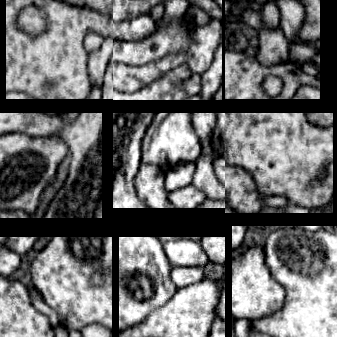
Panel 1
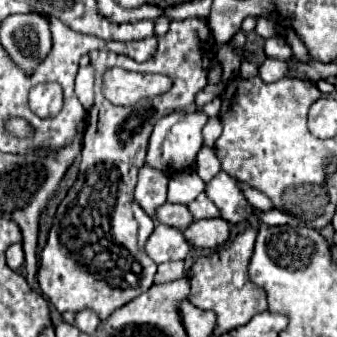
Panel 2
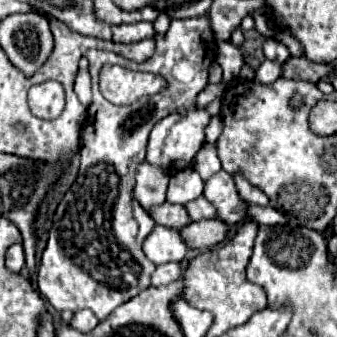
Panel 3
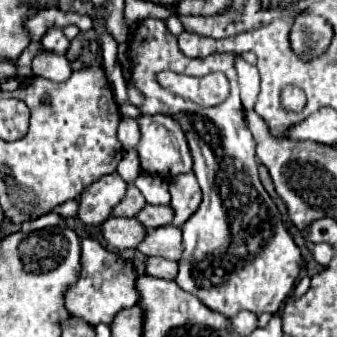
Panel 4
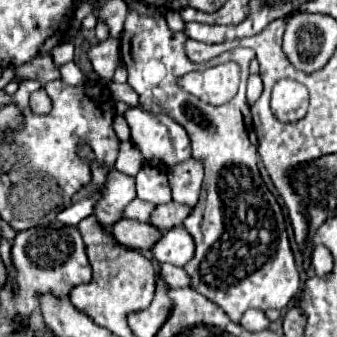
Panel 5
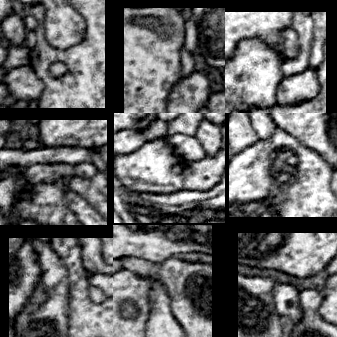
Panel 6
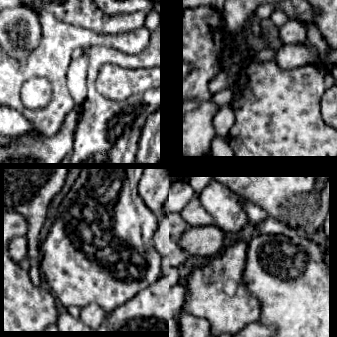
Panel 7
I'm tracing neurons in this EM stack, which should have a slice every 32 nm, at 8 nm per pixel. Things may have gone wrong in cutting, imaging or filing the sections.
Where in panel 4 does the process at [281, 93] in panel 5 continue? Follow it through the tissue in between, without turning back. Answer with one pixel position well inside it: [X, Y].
[292, 99]

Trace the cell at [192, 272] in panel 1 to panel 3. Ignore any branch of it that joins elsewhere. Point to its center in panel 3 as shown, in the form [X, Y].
[165, 274]

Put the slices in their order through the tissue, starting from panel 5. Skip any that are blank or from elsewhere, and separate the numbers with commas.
5, 3, 2, 7, 4, 6, 1

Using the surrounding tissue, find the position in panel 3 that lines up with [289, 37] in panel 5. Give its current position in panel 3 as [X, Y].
[47, 37]

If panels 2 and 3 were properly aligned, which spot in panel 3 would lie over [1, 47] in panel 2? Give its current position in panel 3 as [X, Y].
[1, 47]

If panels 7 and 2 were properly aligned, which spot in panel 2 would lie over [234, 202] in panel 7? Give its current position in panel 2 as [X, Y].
[243, 194]

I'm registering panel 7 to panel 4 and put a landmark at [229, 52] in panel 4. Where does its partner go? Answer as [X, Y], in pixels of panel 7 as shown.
[98, 46]

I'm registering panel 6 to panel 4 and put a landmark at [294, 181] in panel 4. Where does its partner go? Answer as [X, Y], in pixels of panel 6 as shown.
[207, 285]

